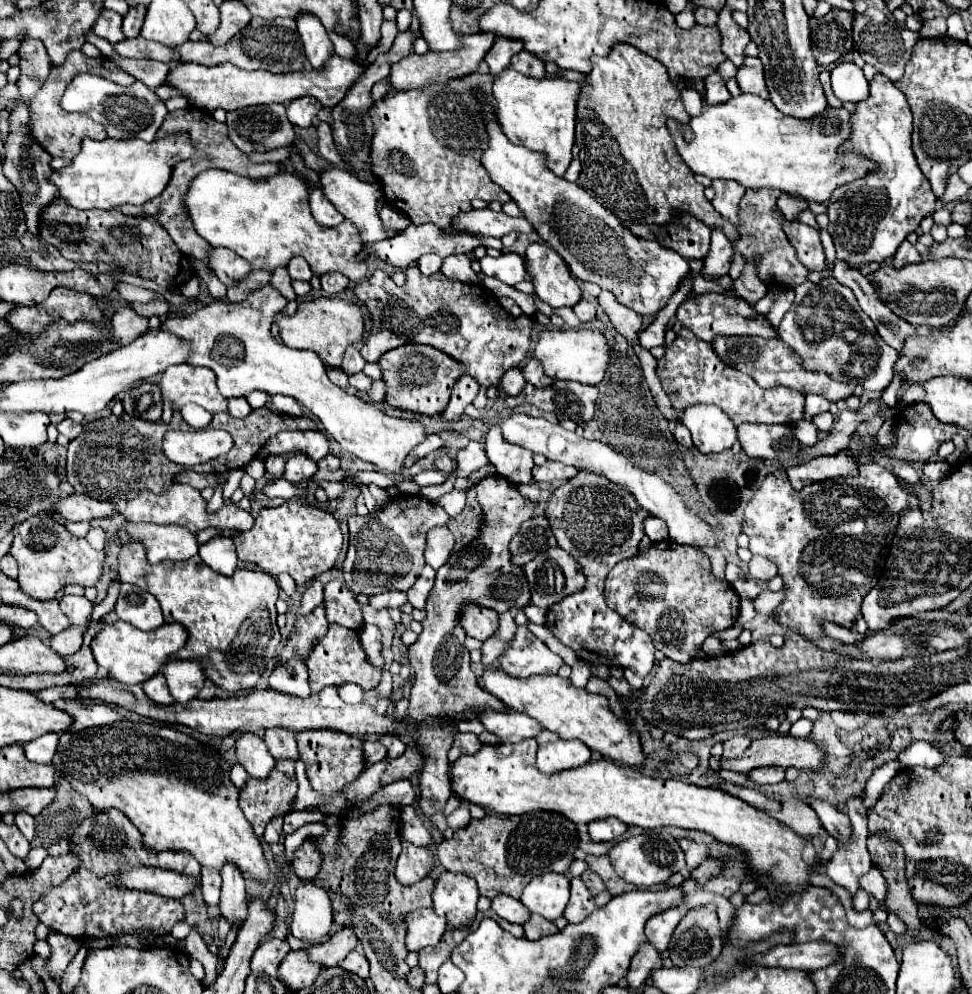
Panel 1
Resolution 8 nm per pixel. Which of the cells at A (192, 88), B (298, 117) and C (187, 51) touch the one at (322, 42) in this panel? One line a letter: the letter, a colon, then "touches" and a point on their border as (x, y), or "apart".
A: touches (325, 63)
B: apart
C: touches (300, 38)

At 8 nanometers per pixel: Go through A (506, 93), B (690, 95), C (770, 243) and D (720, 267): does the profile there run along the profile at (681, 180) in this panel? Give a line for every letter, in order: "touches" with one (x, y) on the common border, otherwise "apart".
A: touches (575, 114)
B: touches (684, 105)
C: touches (738, 233)
D: touches (723, 233)

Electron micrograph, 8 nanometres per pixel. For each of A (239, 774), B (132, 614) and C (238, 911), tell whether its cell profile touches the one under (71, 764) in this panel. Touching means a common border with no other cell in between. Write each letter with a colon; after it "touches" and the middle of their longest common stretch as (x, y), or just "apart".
A: touches (232, 782)
B: apart
C: touches (234, 864)

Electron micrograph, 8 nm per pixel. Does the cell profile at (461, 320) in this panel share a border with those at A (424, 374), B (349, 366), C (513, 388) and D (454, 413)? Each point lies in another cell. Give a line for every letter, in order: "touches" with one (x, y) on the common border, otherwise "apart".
A: touches (430, 346)
B: touches (362, 356)
C: touches (506, 370)
D: touches (472, 378)

